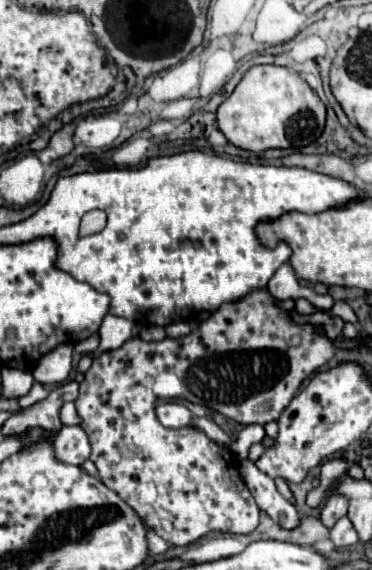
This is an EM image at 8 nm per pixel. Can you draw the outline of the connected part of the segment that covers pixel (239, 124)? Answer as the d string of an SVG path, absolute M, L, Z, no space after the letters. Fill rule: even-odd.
M252 66L218 108L218 128L226 140L250 152L304 148L324 130L326 106L306 80L282 66Z

